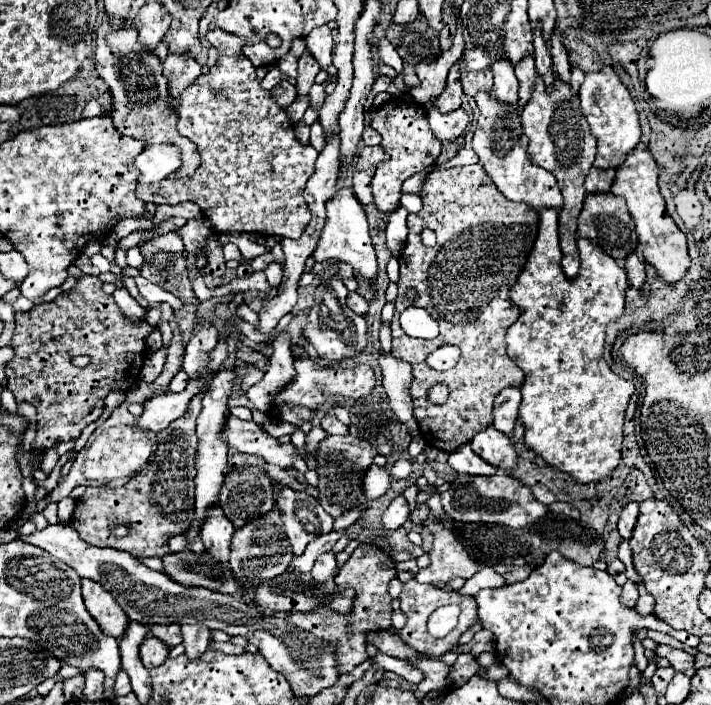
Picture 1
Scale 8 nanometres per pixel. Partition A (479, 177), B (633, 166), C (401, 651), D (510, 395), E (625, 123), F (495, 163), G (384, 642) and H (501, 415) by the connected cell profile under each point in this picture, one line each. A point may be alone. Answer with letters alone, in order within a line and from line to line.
A
B
C G
D H
E
F

